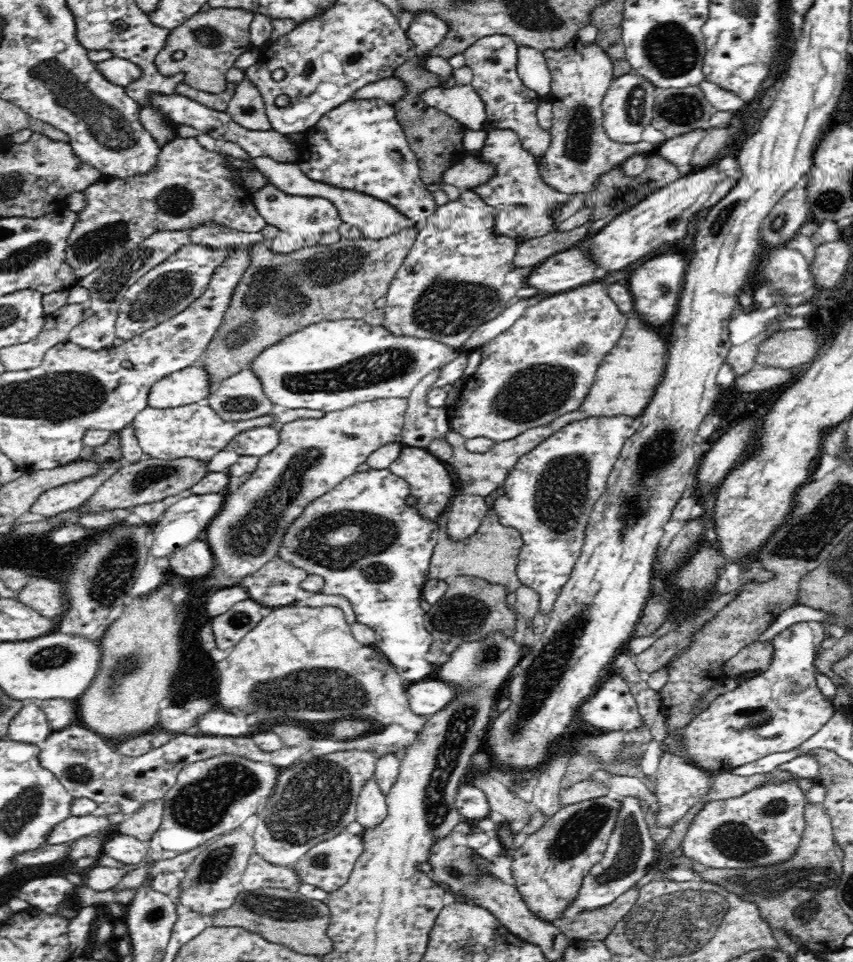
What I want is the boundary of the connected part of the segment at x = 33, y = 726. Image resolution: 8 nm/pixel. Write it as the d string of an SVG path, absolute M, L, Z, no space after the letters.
M33 702L24 703L15 714L7 732L6 740L36 746L53 734L43 708Z

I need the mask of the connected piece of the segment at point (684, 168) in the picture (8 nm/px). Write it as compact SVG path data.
M696 128L696 130L690 130L686 134L668 138L655 149L655 153L675 164L682 174L689 174L695 170L691 164L691 158L698 143L706 136L706 133L706 128Z

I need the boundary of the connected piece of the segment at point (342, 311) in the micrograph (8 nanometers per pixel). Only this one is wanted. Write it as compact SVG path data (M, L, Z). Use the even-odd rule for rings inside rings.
M404 229L394 236L377 240L367 237L357 240L340 239L331 246L315 245L300 248L288 255L272 251L270 241L248 246L252 248L252 264L233 292L231 304L224 316L224 324L212 337L211 343L199 360L210 373L212 386L217 386L222 380L234 376L242 369L250 368L254 359L268 347L312 324L330 320L364 319L368 312L376 309L376 301L386 296L396 272L416 241L417 233L414 229Z

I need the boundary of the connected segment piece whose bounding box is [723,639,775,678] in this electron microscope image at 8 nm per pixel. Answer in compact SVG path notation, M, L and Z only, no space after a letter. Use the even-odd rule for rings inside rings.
M772 640L754 641L744 647L735 657L724 663L723 671L728 678L733 678L742 672L766 669L772 662L775 653Z

